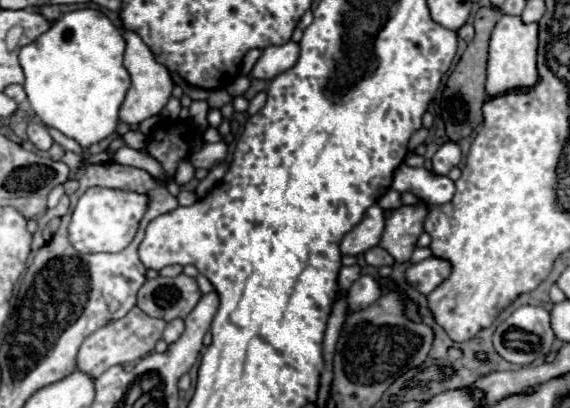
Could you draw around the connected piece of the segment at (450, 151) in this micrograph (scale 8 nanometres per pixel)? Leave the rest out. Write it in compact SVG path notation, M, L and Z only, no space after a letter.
M445 142L433 156L433 172L435 174L447 174L453 166L461 162L461 148L459 142Z

